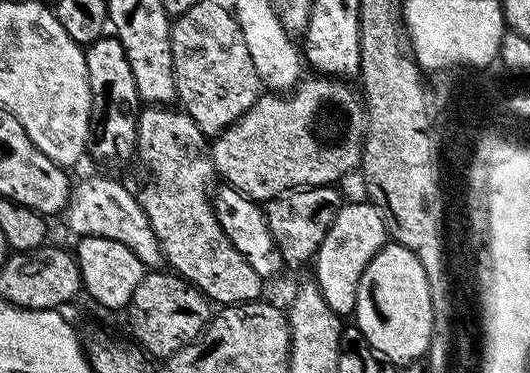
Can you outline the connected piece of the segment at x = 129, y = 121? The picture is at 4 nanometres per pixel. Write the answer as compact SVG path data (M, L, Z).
M104 34L96 42L85 45L86 65L88 66L88 86L92 94L90 107L90 130L92 143L88 152L92 157L103 160L104 163L118 164L121 160L132 160L138 147L138 114L140 111L140 97L136 90L136 78L132 78L132 66L128 62L128 54L124 46L113 34Z

